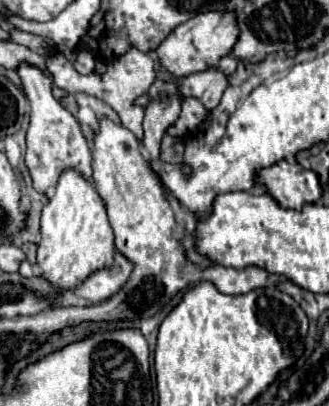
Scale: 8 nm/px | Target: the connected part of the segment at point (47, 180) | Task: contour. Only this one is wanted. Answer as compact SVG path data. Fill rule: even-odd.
M22 65L18 77L24 85L24 93L30 101L30 127L26 133L26 155L24 163L32 177L32 187L38 193L48 193L58 183L58 177L66 169L78 171L84 179L92 181L92 151L86 137L80 131L78 121L70 111L66 111L52 95L52 81L42 75L40 69Z

